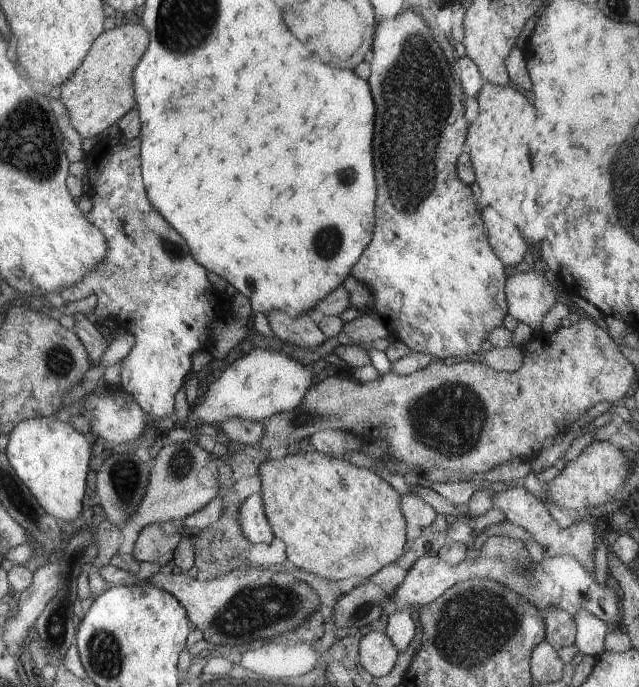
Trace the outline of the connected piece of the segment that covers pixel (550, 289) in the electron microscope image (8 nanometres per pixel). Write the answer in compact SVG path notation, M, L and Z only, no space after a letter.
M522 271L507 277L505 295L508 314L540 333L542 317L557 302L557 289L542 274Z

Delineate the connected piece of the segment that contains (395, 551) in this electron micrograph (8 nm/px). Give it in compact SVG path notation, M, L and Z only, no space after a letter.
M311 447L310 452L290 454L282 460L264 461L259 466L258 475L266 516L275 536L285 544L287 560L295 567L330 581L342 581L348 577L368 580L405 553L408 546L407 520L401 509L401 495L369 468L357 467Z

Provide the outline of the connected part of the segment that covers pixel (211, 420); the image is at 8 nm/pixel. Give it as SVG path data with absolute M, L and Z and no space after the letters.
M263 348L250 350L234 364L230 364L213 382L202 400L194 408L194 418L202 424L218 424L233 417L249 421L263 421L276 413L296 408L310 388L316 371L300 364L292 357Z

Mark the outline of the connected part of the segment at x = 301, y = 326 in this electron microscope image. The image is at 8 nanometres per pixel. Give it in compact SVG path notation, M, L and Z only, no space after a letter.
M270 311L266 316L274 334L284 342L314 350L327 340L324 332L306 313L291 317L282 311Z

